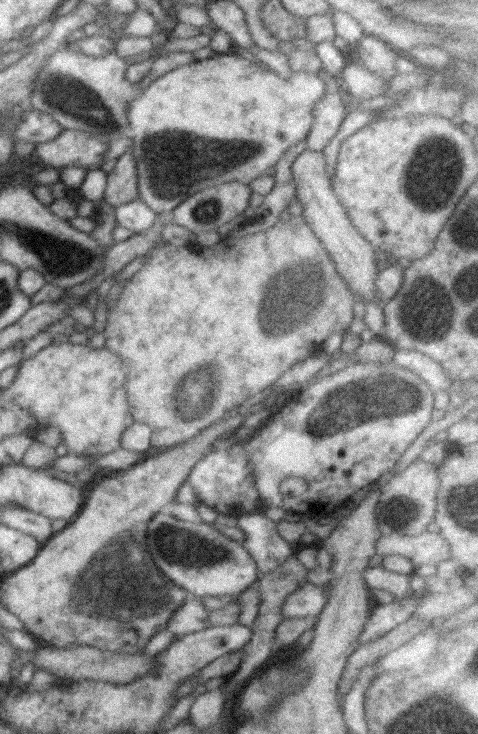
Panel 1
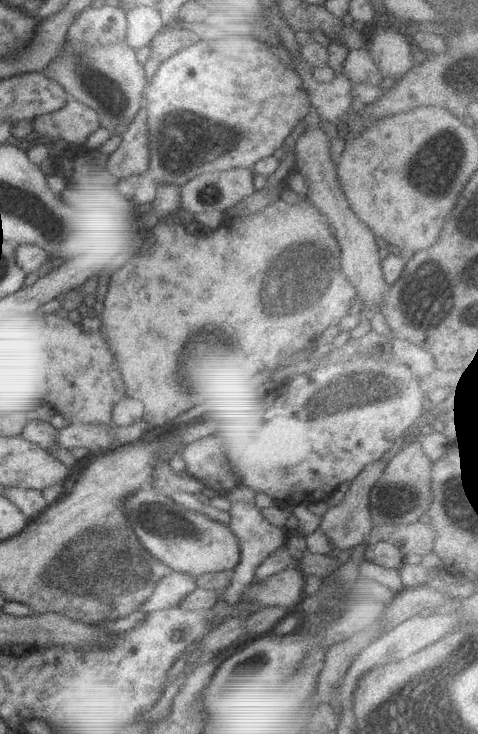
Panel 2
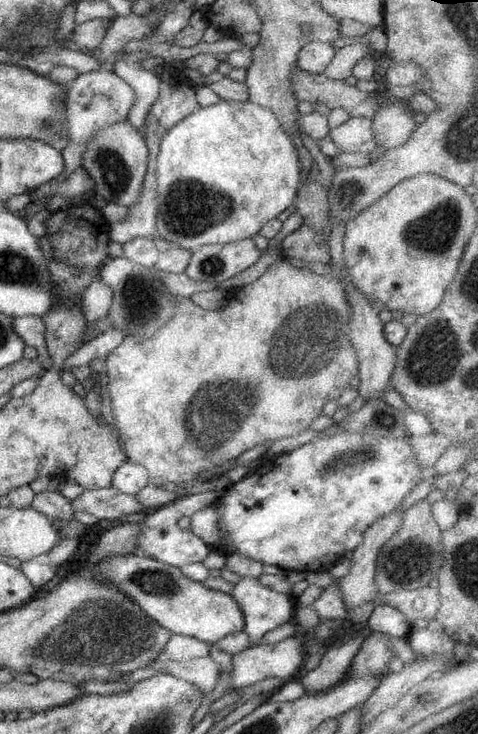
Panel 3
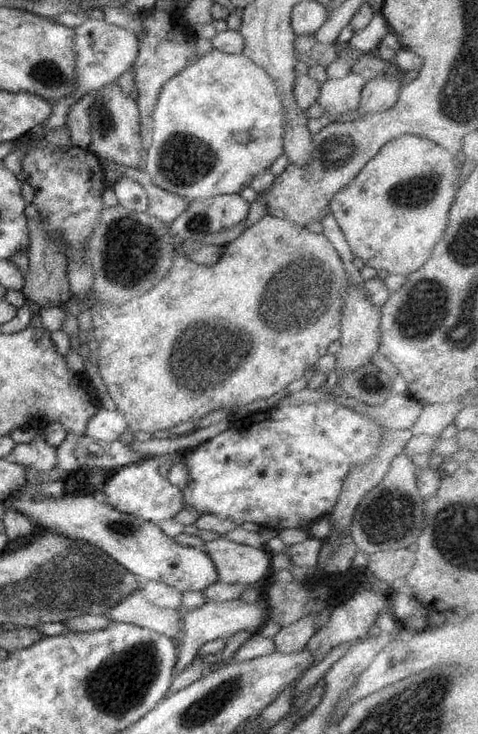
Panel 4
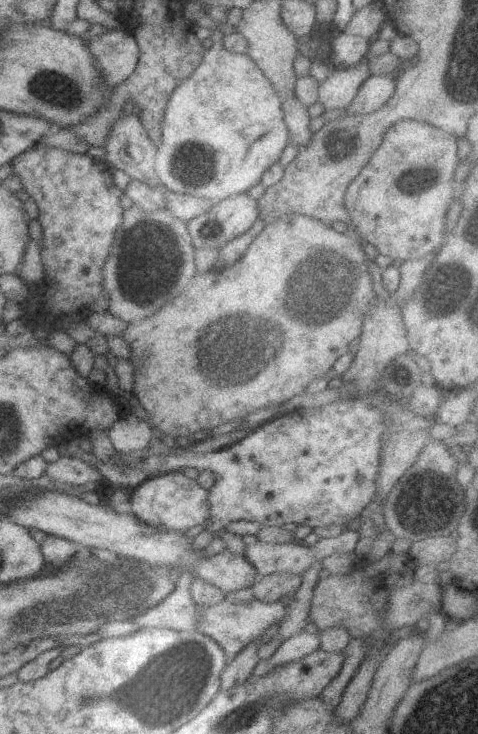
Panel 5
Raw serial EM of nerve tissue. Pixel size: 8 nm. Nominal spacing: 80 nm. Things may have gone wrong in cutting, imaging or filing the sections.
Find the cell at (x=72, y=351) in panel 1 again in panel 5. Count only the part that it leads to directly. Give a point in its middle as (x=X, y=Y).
(x=32, y=399)

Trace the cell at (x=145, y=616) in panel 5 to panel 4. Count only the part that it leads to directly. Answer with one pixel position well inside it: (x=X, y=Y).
(x=134, y=610)

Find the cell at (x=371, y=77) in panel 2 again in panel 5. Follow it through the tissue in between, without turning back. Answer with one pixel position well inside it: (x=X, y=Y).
(x=338, y=92)

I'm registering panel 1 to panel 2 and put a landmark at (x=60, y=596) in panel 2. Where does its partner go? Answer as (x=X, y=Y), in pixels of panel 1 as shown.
(x=77, y=623)

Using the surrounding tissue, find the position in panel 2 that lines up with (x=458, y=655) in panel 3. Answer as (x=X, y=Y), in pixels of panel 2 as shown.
(x=453, y=591)

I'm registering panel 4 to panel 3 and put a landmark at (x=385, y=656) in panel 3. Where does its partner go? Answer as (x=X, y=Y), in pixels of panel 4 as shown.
(x=356, y=614)

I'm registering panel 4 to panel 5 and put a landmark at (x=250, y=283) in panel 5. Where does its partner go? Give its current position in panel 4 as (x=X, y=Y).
(x=234, y=284)

